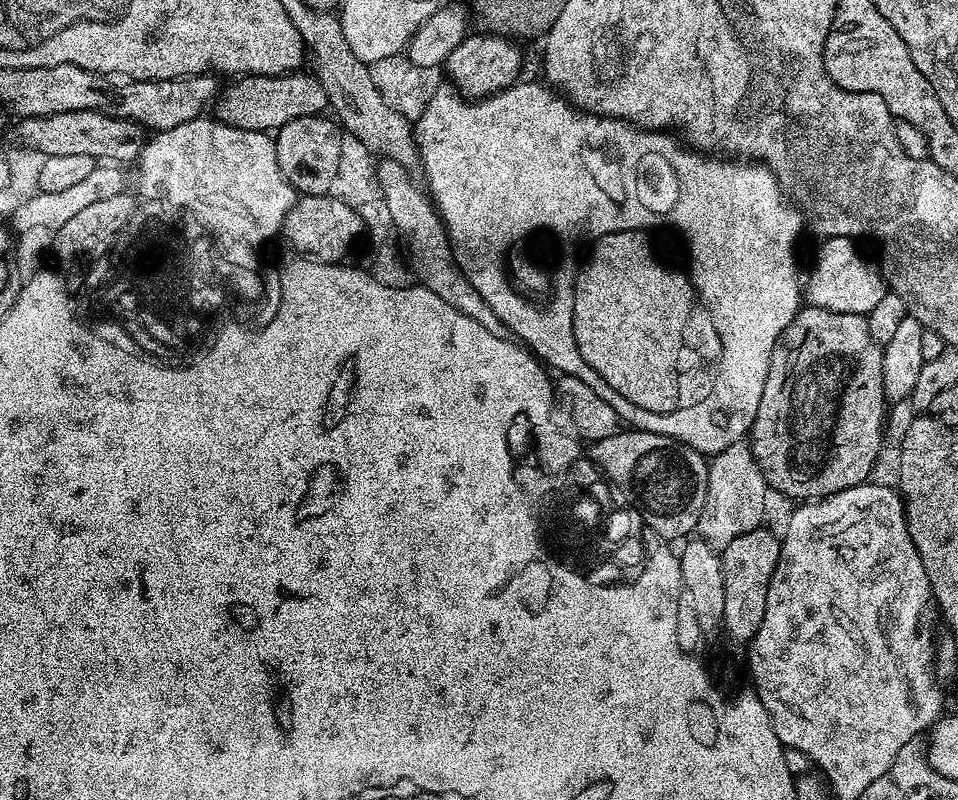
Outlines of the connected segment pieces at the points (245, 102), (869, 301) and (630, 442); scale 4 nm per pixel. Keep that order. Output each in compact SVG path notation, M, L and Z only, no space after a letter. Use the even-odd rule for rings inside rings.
M304 70L289 72L287 76L242 76L231 81L228 89L219 93L215 101L215 119L224 124L229 124L242 130L254 130L255 132L275 133L277 128L286 126L286 122L294 122L294 118L306 118L307 116L319 116L329 107L328 95L317 80L315 75L304 73Z
M830 236L821 244L824 245L816 256L816 265L812 273L806 276L807 303L822 310L867 316L874 306L878 306L878 302L882 302L886 291L881 269L873 261L872 265L847 236Z
M621 430L615 432L610 438L591 441L592 460L597 464L599 471L606 478L610 478L613 489L628 492L636 480L635 511L641 521L648 524L661 536L661 541L672 542L679 536L688 538L696 532L696 523L700 520L702 506L706 506L706 482L708 481L709 461L704 453L695 452L690 446L678 442L669 436L641 432L639 430Z

